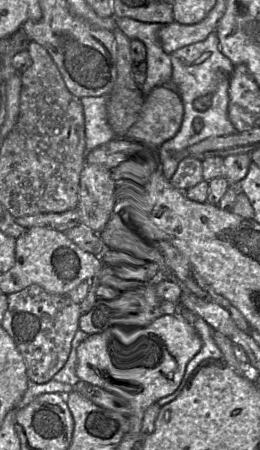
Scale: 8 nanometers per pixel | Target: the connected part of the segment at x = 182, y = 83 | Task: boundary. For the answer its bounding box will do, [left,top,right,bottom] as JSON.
[158,32,237,181]

